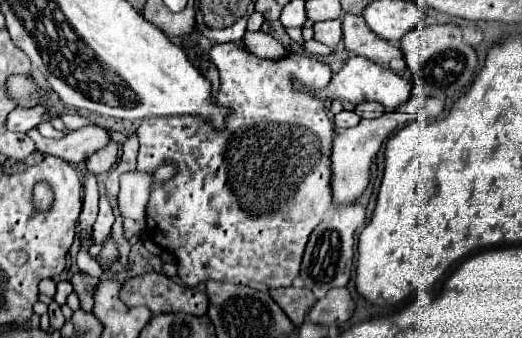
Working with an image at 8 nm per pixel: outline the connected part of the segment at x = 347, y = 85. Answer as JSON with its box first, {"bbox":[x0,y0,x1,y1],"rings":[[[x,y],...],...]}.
{"bbox":[316,57,412,111],"rings":[[[350,57],[344,61],[344,65],[340,67],[340,71],[332,77],[332,81],[328,83],[328,87],[324,89],[318,89],[316,91],[316,97],[326,101],[326,99],[346,99],[350,103],[362,103],[362,101],[378,101],[384,105],[386,111],[392,111],[396,109],[398,105],[402,105],[408,97],[410,97],[410,91],[412,91],[412,85],[400,77],[398,73],[394,73],[392,69],[388,67],[382,67],[366,57]]]}

